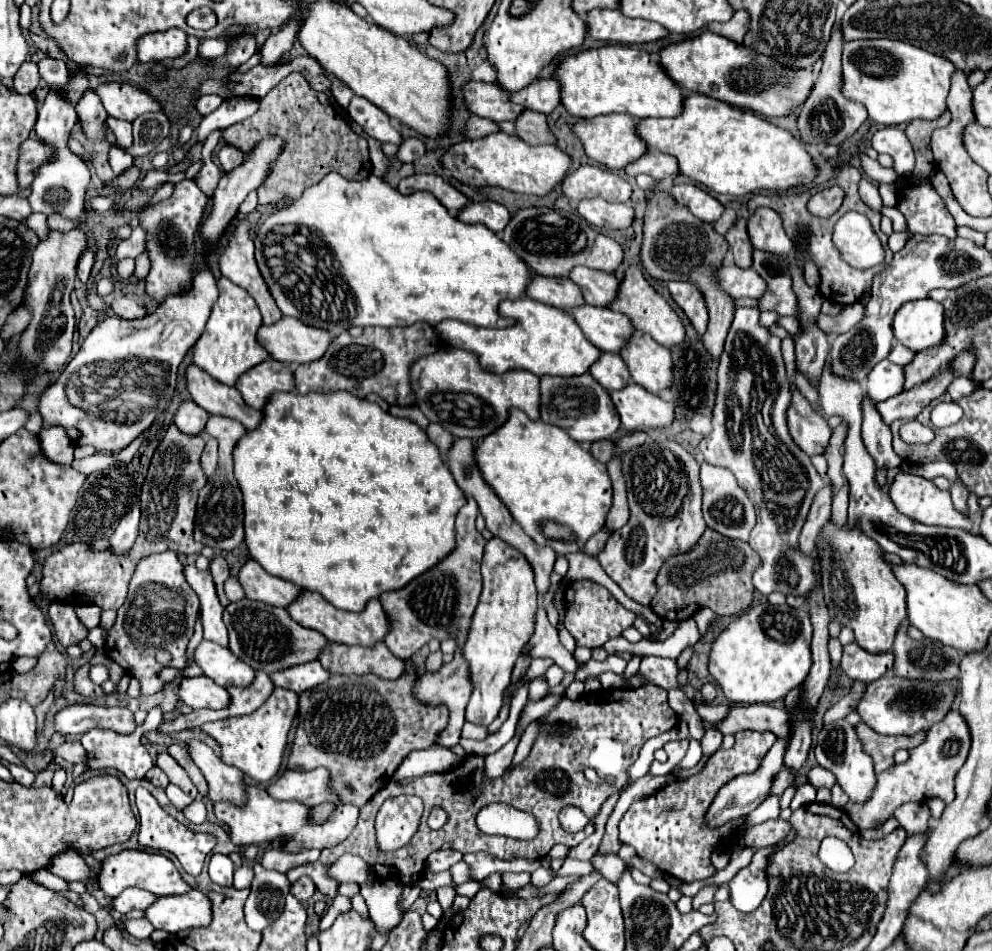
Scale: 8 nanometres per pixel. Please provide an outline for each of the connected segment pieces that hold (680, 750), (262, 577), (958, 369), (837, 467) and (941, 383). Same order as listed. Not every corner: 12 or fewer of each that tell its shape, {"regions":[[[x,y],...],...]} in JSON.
{"regions":[[[687,740],[667,742],[671,764],[681,762]],[[251,558],[237,580],[247,598],[285,608],[301,590]],[[971,352],[957,354],[953,372],[969,376],[973,368]],[[845,428],[833,430],[823,456],[827,460],[827,480],[833,494],[845,484],[841,474]],[[951,374],[901,392],[875,408],[891,426],[915,418],[951,384]]]}

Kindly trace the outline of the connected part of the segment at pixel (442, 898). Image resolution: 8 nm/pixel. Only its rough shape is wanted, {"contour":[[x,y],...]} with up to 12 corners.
{"contour":[[439,888],[439,900],[443,912],[453,906],[453,888]]}

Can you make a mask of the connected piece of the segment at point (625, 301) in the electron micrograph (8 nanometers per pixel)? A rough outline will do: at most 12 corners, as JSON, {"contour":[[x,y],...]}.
{"contour":[[629,266],[611,310],[665,348],[685,338],[677,312]]}

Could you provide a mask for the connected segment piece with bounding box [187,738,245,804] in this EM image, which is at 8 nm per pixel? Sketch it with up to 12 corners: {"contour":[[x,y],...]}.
{"contour":[[191,738],[191,760],[209,782],[211,802],[245,802],[243,772]]}

